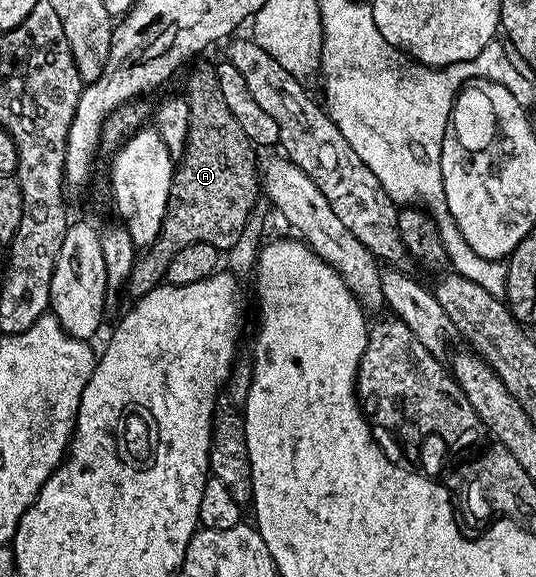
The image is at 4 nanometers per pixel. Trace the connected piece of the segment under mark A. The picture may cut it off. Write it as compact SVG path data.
M199 65L188 75L185 100L189 107L187 150L183 152L182 157L178 158L175 166L159 240L147 246L145 252L136 256L133 263L132 273L128 277L125 288L126 296L131 296L131 299L141 298L161 284L172 255L181 251L181 247L189 247L198 241L209 243L221 251L233 247L245 227L246 219L253 211L255 202L261 197L261 177L257 172L257 165L255 169L256 150L251 140L245 135L245 131L241 131L241 123L233 119L233 113L226 106L225 99L221 95L221 87L215 78L214 68L206 69L205 66Z

